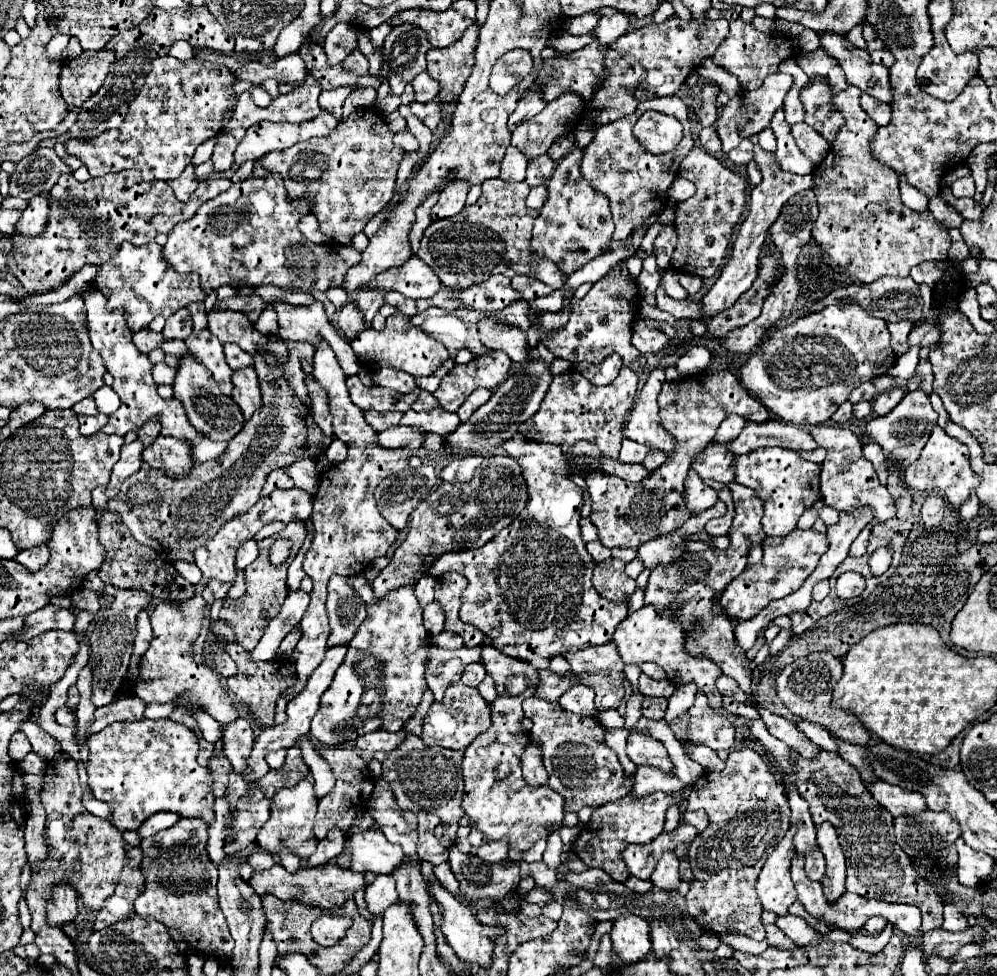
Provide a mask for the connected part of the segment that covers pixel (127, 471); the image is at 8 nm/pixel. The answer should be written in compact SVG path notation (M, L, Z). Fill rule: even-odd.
M134 441L130 445L122 445L122 451L120 451L120 461L114 465L112 469L112 479L108 483L108 489L106 489L106 495L108 499L114 499L116 493L120 491L120 485L132 475L138 471L138 467L142 465L142 443L140 441Z

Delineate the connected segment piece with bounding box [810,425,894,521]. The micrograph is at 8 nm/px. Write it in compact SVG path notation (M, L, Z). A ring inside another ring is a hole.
M814 425L810 427L810 433L814 441L828 449L828 455L822 463L822 479L820 479L820 489L822 489L822 499L826 505L846 511L850 507L860 507L860 505L872 505L876 507L876 519L888 521L894 515L894 499L886 491L886 487L880 485L878 475L872 467L872 463L862 455L862 441L844 427L830 427L830 425Z

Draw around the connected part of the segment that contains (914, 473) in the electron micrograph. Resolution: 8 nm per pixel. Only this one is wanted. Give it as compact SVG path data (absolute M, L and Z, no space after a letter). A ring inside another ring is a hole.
M934 425L928 443L924 445L918 461L906 467L904 483L908 489L914 491L936 491L940 493L952 507L960 507L964 501L970 499L970 491L980 485L980 475L970 469L968 449L958 439L946 435L940 425Z

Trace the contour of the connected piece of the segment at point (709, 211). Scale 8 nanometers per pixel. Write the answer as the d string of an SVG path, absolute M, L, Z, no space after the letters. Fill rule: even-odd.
M694 147L680 163L680 175L696 185L694 197L676 205L678 245L672 253L672 269L698 277L712 277L730 245L733 228L744 211L746 177L734 173L700 147Z

